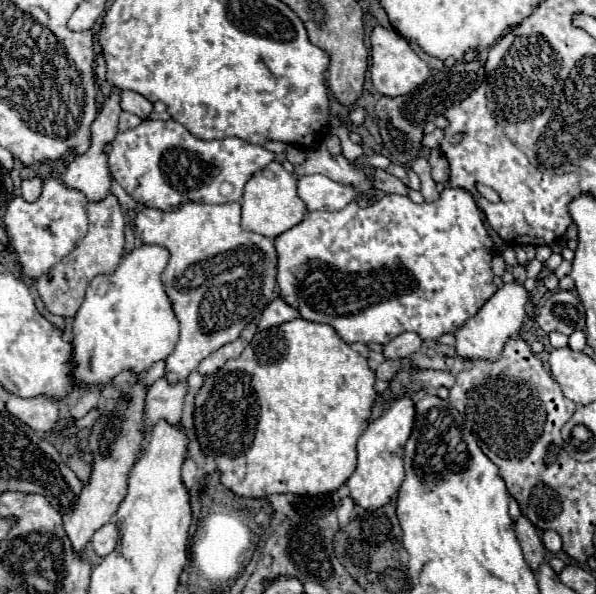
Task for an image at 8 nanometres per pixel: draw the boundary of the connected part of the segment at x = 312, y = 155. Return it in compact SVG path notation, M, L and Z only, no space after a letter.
M323 143L315 145L315 149L307 149L305 161L293 169L295 177L299 177L299 175L301 177L303 175L313 175L313 173L327 175L329 179L339 181L339 183L351 183L363 195L371 195L371 191L373 191L371 179L367 179L361 169L353 167L343 155L327 153Z

